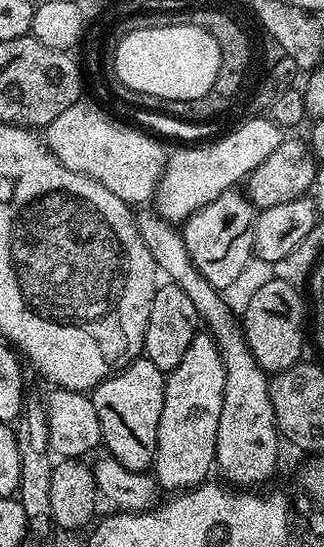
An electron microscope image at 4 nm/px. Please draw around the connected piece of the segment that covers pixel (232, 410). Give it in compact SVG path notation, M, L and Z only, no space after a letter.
M155 210L139 213L136 216L136 229L146 242L146 250L150 250L150 258L154 258L157 269L164 272L171 283L177 284L186 294L190 294L190 302L194 302L194 310L201 321L208 323L206 328L207 335L211 336L212 341L216 344L216 349L220 351L220 357L226 370L226 390L222 394L222 412L218 414L218 436L216 438L216 462L215 467L220 468L220 472L225 481L232 486L264 486L264 484L276 472L276 463L280 460L281 437L278 435L276 426L276 415L272 409L272 399L270 398L269 373L260 368L256 359L250 354L248 343L244 337L244 330L241 321L232 313L232 308L223 300L221 289L210 286L206 278L194 266L190 258L190 252L186 250L183 231L176 227L171 221L163 220L160 213Z

